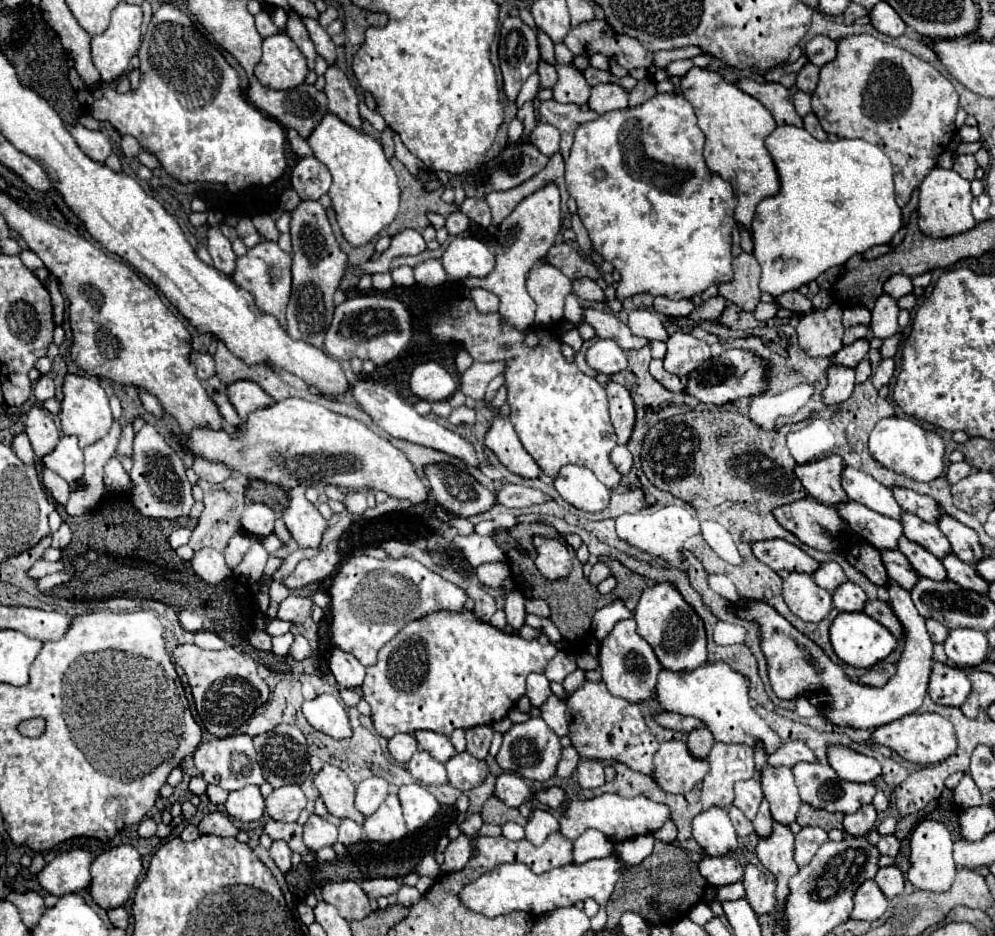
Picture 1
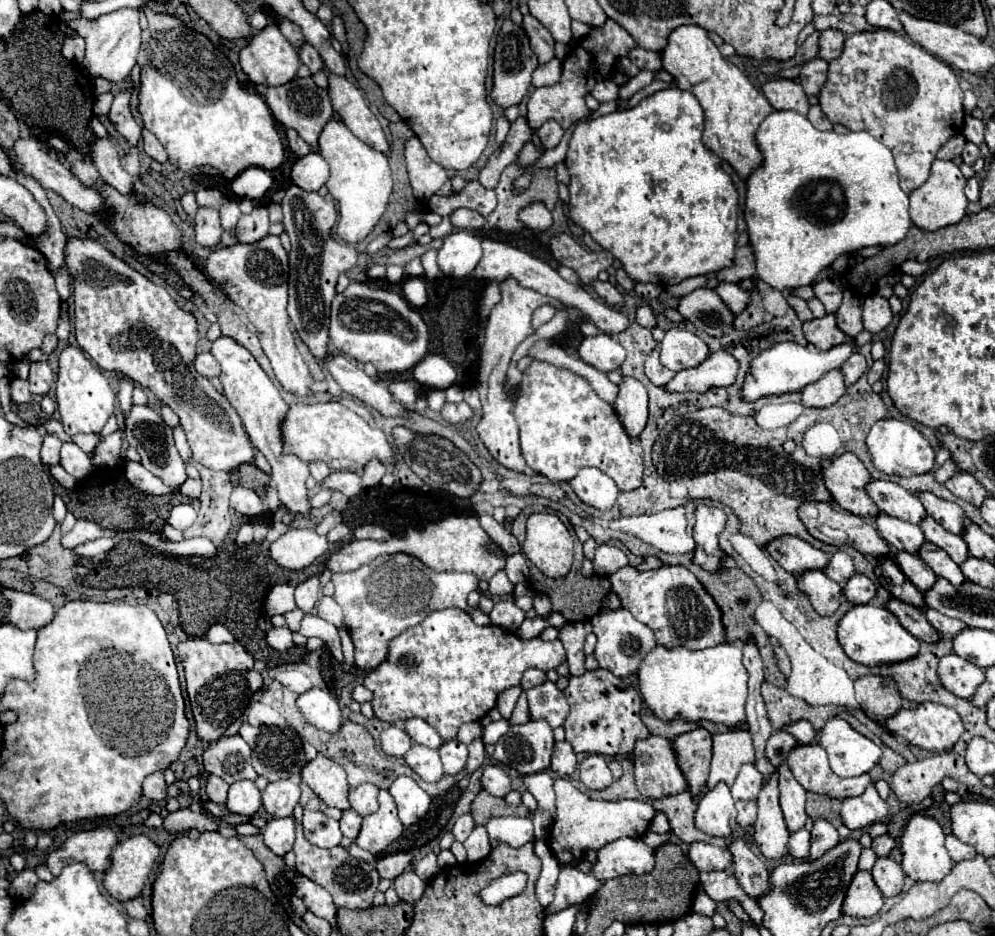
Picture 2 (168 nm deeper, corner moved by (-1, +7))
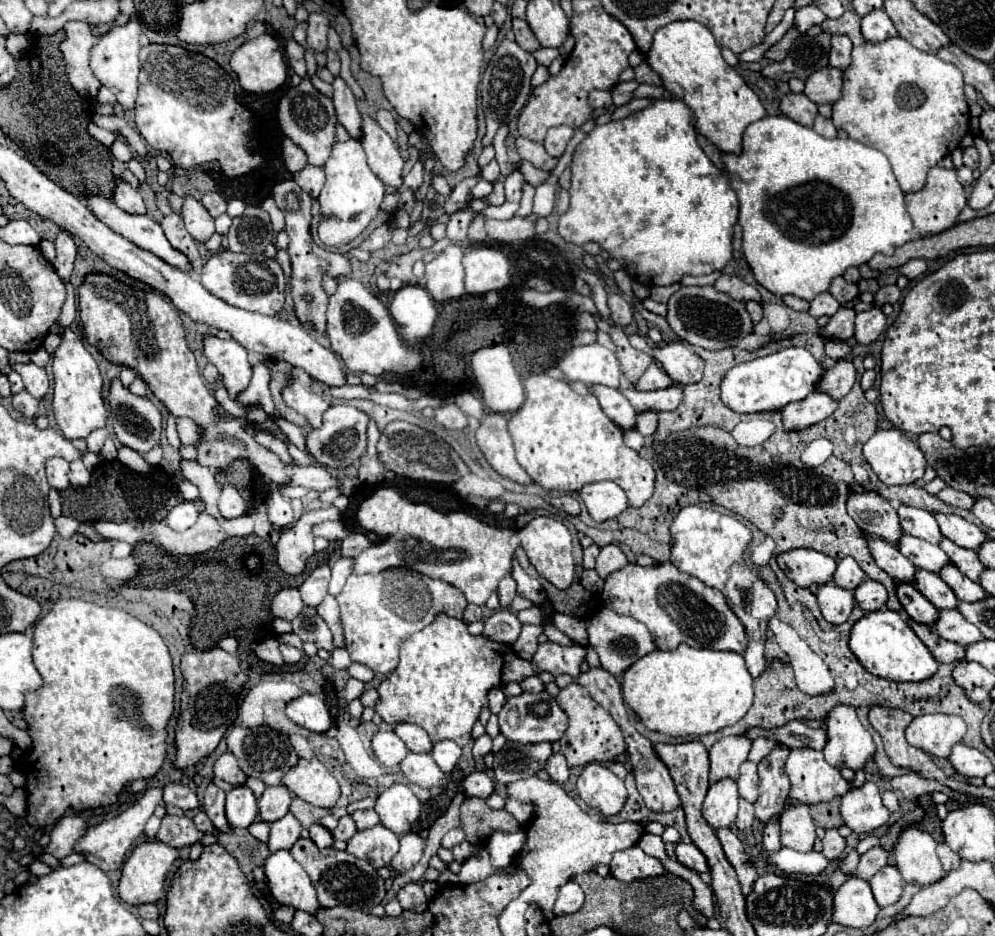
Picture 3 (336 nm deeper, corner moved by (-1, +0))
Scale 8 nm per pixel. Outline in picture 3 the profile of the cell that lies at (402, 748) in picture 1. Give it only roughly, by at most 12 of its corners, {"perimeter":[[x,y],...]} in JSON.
{"perimeter":[[394,731],[372,737],[374,755],[390,769],[398,767],[408,749]]}

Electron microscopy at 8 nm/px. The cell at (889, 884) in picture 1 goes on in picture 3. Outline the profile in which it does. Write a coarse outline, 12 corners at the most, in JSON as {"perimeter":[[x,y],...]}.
{"perimeter":[[890,865],[870,883],[880,907],[896,903],[904,887],[902,875]]}

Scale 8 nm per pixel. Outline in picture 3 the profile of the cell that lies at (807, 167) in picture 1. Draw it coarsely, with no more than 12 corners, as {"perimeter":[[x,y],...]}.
{"perimeter":[[784,115],[722,163],[742,251],[812,301],[914,227],[890,161]]}

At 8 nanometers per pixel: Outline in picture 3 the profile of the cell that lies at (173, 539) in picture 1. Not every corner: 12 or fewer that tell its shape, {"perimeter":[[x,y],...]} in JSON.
{"perimeter":[[192,501],[176,505],[166,521],[174,531],[186,531],[198,513]]}

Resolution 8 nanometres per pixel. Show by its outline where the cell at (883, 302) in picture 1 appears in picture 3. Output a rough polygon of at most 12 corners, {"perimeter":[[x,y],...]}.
{"perimeter":[[878,307],[856,315],[854,339],[860,345],[876,341],[886,329]]}

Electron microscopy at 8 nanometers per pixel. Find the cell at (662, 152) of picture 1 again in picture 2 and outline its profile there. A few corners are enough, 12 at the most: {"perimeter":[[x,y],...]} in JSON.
{"perimeter":[[666,88],[578,122],[570,218],[634,282],[734,264],[738,192]]}

